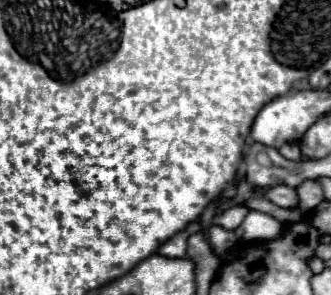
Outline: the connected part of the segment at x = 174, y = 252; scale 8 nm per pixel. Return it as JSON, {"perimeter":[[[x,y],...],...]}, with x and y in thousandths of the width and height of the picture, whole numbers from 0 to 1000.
{"perimeter":[[[595,746],[535,793],[508,820],[495,824],[477,847],[477,861],[505,875],[553,875],[565,854],[565,814],[574,797],[604,780],[604,753]]]}

